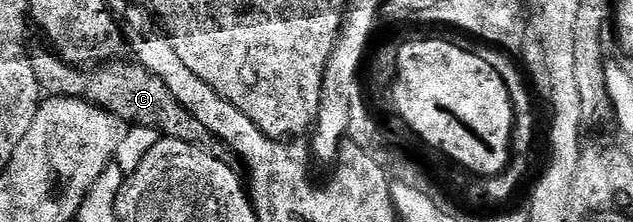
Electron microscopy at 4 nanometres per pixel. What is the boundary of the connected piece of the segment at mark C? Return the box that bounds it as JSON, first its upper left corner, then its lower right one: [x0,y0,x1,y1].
[31,51,242,170]

